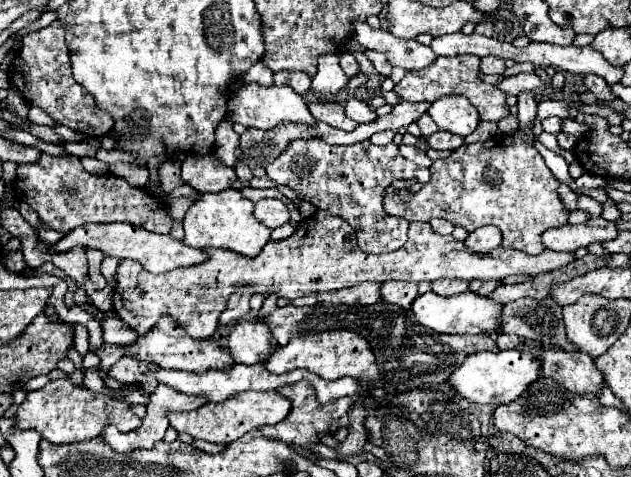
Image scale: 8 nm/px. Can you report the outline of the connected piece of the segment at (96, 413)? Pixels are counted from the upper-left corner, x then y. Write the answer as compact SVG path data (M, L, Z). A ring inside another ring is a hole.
M70 378L52 380L40 390L28 392L26 400L16 412L20 430L36 430L42 438L52 444L70 444L92 440L102 434L106 424L114 424L120 432L132 432L140 426L140 418L130 410L130 404L124 400L112 400L104 394L96 394L82 384L74 384Z

